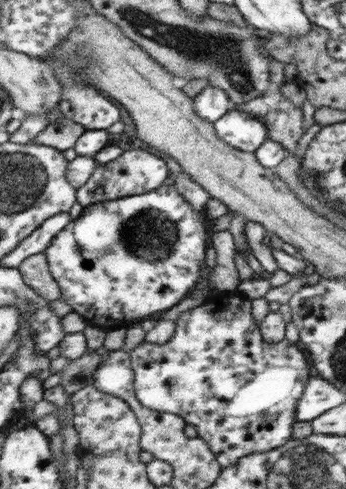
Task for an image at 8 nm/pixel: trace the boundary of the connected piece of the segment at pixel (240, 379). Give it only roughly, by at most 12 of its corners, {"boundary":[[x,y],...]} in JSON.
{"boundary":[[238,291],[130,352],[220,467],[285,446],[307,385]]}

